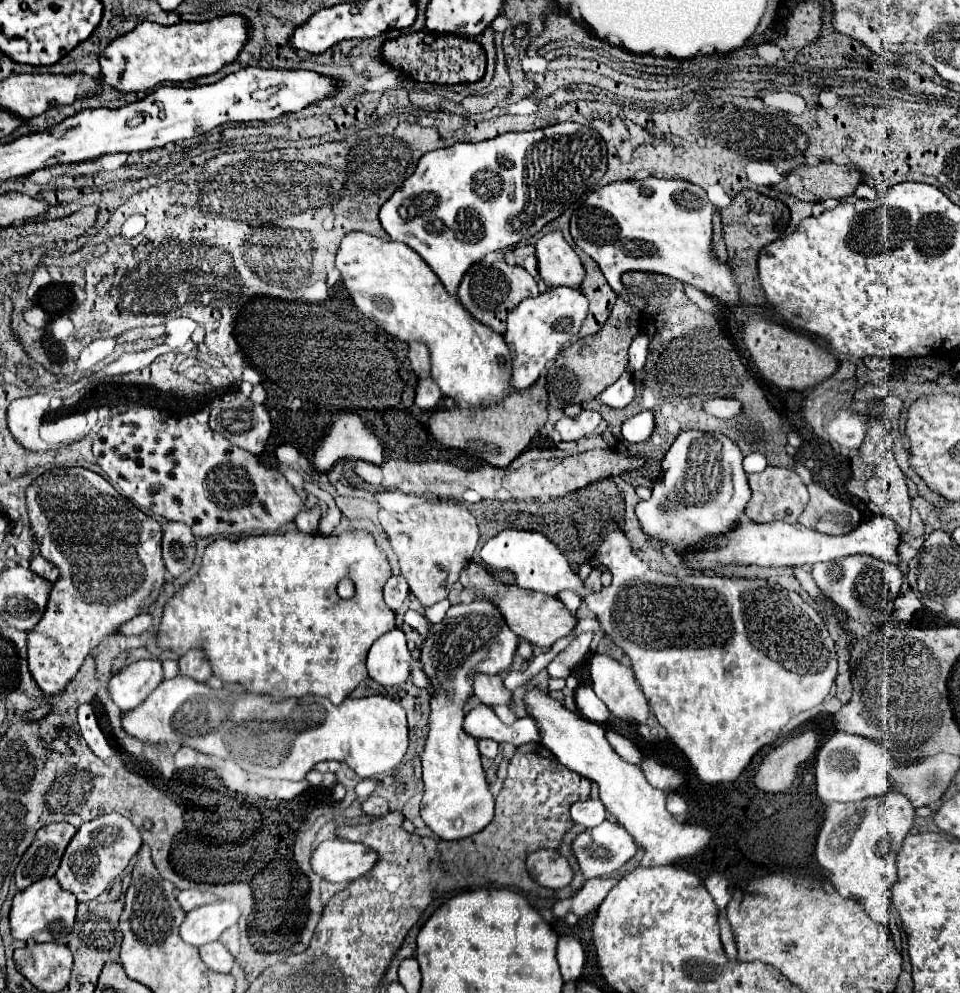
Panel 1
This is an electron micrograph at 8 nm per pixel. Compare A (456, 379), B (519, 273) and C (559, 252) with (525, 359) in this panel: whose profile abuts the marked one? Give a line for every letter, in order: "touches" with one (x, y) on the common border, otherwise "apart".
A: touches (512, 360)
B: touches (514, 308)
C: touches (564, 285)

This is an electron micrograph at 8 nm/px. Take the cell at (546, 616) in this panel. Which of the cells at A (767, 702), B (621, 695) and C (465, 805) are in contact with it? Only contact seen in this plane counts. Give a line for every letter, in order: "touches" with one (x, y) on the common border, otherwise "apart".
A: touches (535, 590)
B: apart
C: touches (500, 614)

